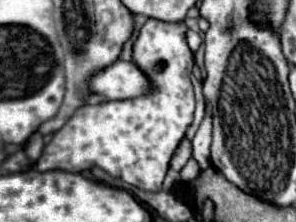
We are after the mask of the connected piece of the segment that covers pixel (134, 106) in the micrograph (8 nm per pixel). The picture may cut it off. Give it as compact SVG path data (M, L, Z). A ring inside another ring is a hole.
M148 19L134 41L132 63L144 71L146 79L152 83L152 91L136 99L104 101L76 109L68 123L56 131L52 141L44 147L42 157L36 161L36 169L82 173L100 167L132 187L150 193L160 191L170 159L192 125L196 107L190 81L194 55L184 39L186 31L186 23L160 23L158 19Z

